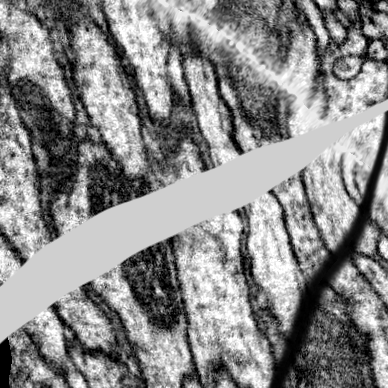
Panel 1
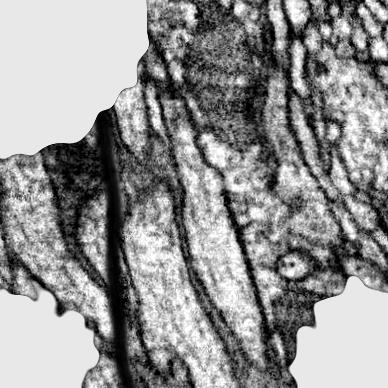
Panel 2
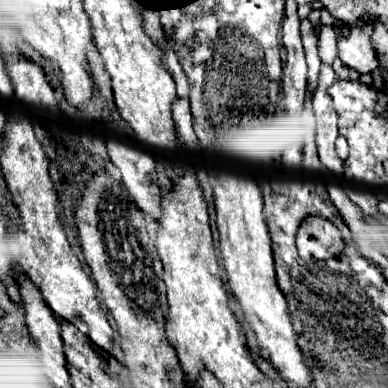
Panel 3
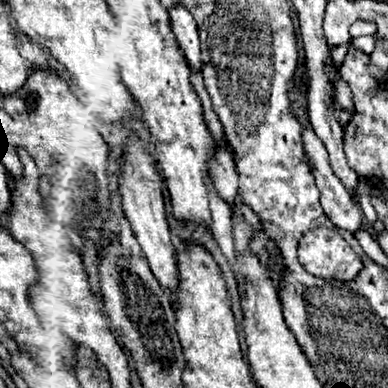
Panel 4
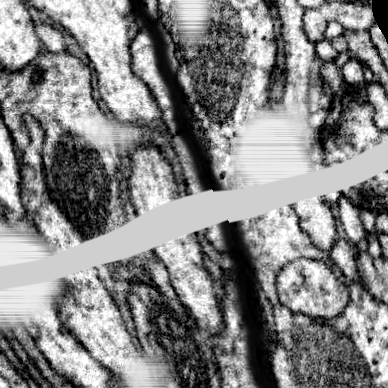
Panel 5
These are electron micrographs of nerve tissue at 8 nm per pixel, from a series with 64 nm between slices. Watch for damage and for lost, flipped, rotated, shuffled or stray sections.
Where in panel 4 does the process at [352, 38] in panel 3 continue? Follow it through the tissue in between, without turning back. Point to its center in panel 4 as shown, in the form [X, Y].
[360, 28]

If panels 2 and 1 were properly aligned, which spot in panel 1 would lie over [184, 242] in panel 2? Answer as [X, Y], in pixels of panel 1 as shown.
[247, 272]

